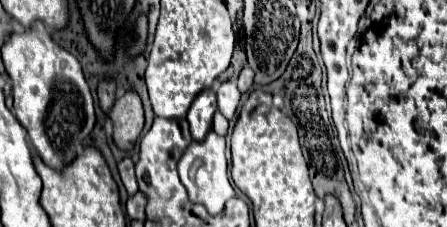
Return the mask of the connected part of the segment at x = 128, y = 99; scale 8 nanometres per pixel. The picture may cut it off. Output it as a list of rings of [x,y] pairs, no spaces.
[[[128,91],[120,99],[116,99],[110,109],[110,119],[114,123],[114,143],[120,149],[134,149],[136,139],[144,127],[144,109],[140,95],[136,91]]]

